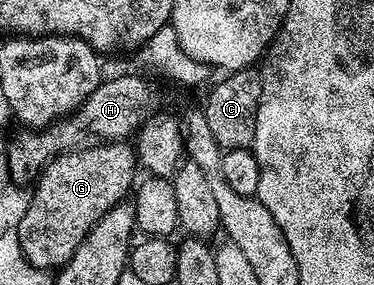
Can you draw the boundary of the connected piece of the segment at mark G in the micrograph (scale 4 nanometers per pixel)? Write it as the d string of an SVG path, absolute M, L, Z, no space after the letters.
M128 141L85 145L51 159L47 167L39 172L34 183L36 188L31 188L26 217L22 217L22 225L18 229L25 261L31 267L63 267L86 233L94 229L96 222L115 203L125 202L137 182L136 171L136 149Z

